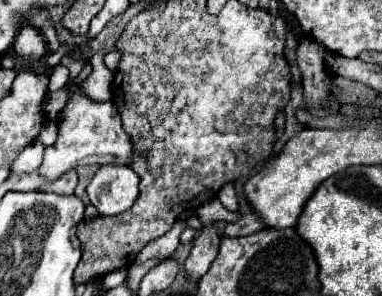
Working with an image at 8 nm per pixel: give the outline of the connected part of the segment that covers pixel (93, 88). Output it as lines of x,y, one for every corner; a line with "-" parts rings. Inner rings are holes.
96,51
94,57
90,59
92,63
92,73
84,81
86,93
90,93
92,99
96,101
108,101
110,99
110,83
112,83
112,71
104,65
104,55
106,51

